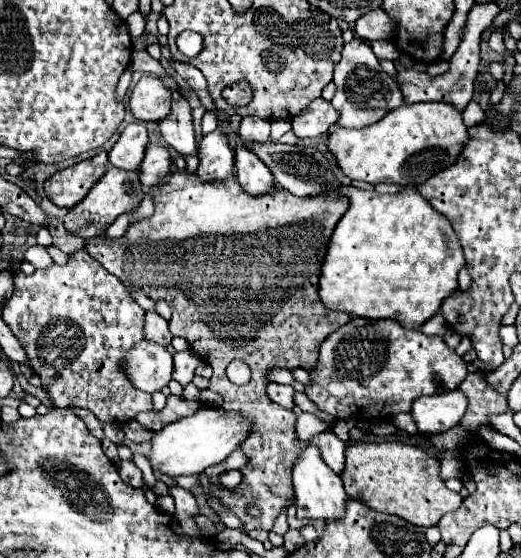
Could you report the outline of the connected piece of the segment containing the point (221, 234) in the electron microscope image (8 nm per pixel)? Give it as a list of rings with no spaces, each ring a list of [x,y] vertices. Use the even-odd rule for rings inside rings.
[[[176,171],[168,183],[154,185],[146,193],[152,197],[156,207],[152,217],[130,223],[120,239],[108,239],[106,233],[88,239],[86,251],[126,287],[138,289],[156,301],[164,299],[172,307],[170,333],[174,337],[184,337],[192,351],[214,369],[208,389],[222,397],[224,411],[242,413],[252,421],[250,431],[258,431],[258,437],[250,437],[242,443],[242,451],[250,459],[242,469],[242,483],[234,491],[212,485],[212,493],[234,509],[246,531],[270,531],[274,519],[288,505],[288,501],[294,499],[290,471],[304,443],[294,435],[296,414],[266,395],[266,387],[270,383],[268,375],[272,369],[294,371],[296,367],[302,367],[312,371],[318,361],[320,343],[350,319],[348,313],[332,311],[322,305],[318,295],[320,269],[336,223],[348,209],[348,197],[296,197],[284,189],[276,189],[270,195],[252,197],[244,193],[236,179],[202,183],[188,171]],[[234,359],[244,361],[252,369],[250,383],[234,385],[226,377],[226,367]],[[248,505],[260,507],[260,515],[252,517],[246,513]]]

